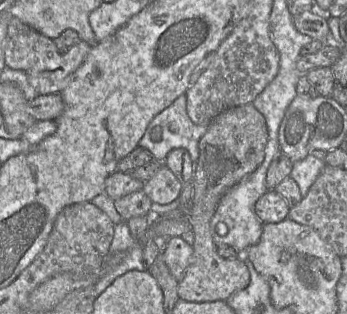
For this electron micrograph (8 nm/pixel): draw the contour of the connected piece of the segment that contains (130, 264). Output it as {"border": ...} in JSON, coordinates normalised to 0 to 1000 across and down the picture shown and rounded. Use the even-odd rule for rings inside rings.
{"border":[[[363,704],[331,713],[317,812],[346,809],[352,831],[308,860],[271,908],[277,949],[343,879],[378,860],[421,863],[412,841],[412,780],[421,768],[386,758]]]}

